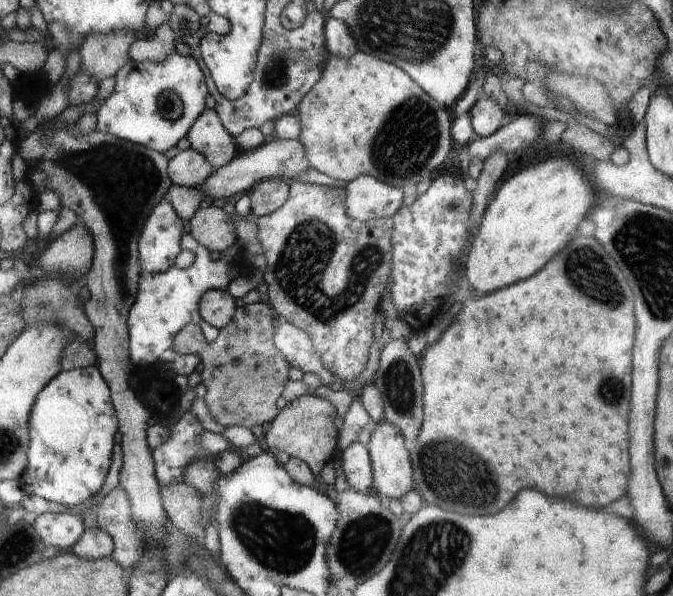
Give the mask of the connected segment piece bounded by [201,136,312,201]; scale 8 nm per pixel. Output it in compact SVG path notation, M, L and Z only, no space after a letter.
M272 136L253 152L241 151L231 163L216 169L201 188L204 195L211 198L211 201L218 198L229 198L229 196L237 196L241 192L252 190L251 188L265 178L289 178L290 181L293 181L293 178L299 178L309 168L312 166L307 151L300 140Z

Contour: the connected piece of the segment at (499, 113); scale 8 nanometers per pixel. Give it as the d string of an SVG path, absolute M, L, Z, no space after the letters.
M481 94L477 102L469 109L468 114L471 117L477 137L490 137L499 132L505 124L505 110L501 105L491 97Z

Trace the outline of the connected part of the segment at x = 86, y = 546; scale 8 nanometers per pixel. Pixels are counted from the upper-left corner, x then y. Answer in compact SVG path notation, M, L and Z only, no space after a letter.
M98 526L87 529L71 550L81 558L91 560L111 557L114 548L113 537Z

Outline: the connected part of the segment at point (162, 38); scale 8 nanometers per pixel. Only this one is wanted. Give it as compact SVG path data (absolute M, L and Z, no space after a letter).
M167 20L160 24L152 38L137 39L133 43L130 58L137 62L153 61L160 63L175 51L173 42L177 40L179 37L173 32L173 28L169 26Z

